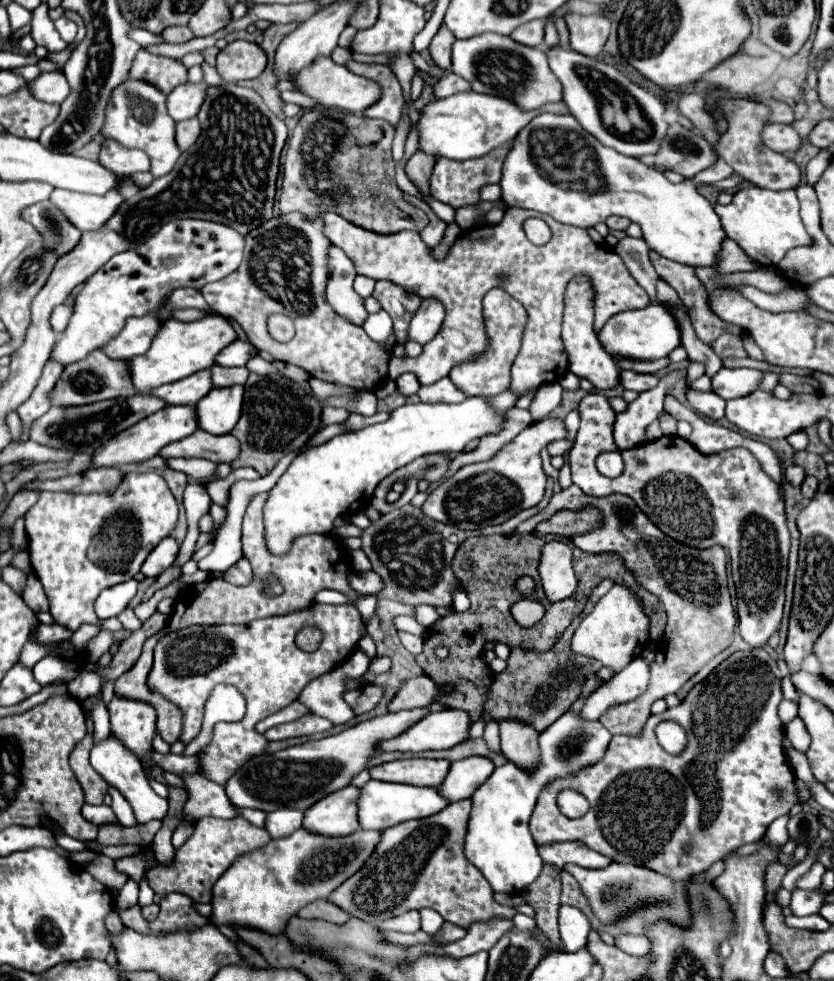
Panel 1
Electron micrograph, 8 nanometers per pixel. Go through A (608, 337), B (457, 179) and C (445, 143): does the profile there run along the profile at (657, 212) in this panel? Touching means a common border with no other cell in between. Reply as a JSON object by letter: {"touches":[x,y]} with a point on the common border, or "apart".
{"A":"apart","B":{"touches":[503,161]},"C":{"touches":[533,117]}}

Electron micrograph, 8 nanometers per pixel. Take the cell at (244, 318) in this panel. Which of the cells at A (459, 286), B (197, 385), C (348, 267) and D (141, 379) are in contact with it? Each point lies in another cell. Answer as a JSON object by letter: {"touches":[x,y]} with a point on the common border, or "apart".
{"A":{"touches":[325,231]},"B":"apart","C":{"touches":[326,298]},"D":{"touches":[220,314]}}

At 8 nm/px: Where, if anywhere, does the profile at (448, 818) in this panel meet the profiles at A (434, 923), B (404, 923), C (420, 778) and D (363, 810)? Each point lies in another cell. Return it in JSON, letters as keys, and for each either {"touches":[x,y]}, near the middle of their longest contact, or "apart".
{"A":{"touches":[435,910]},"B":{"touches":[399,915]},"C":"apart","D":{"touches":[415,818]}}

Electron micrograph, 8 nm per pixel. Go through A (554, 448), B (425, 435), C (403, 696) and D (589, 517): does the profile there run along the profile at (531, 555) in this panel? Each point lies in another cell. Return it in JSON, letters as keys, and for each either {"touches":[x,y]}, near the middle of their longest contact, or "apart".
{"A":"apart","B":"apart","C":{"touches":[434,683]},"D":{"touches":[548,534]}}

